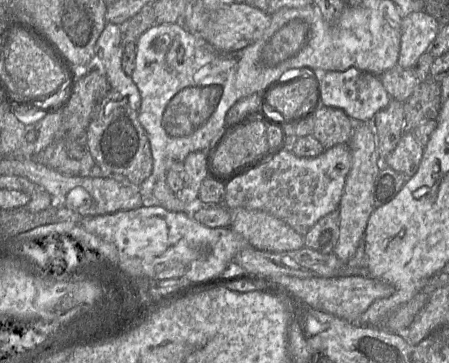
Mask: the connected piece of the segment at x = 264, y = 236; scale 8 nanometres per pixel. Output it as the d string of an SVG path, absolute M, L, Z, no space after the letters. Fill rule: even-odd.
M234 208L229 211L231 217L229 228L258 250L286 252L306 247L304 236L267 212L245 208Z

